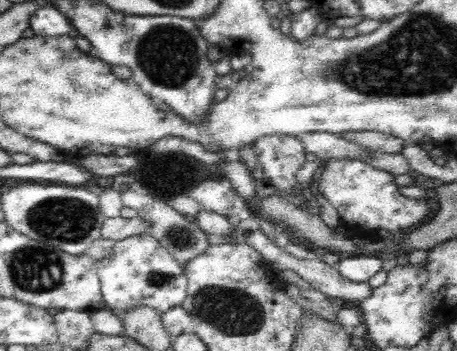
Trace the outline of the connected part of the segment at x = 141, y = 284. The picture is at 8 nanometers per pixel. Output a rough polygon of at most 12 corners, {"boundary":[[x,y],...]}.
{"boundary":[[149,233],[96,261],[103,306],[163,314],[187,297],[184,266]]}

